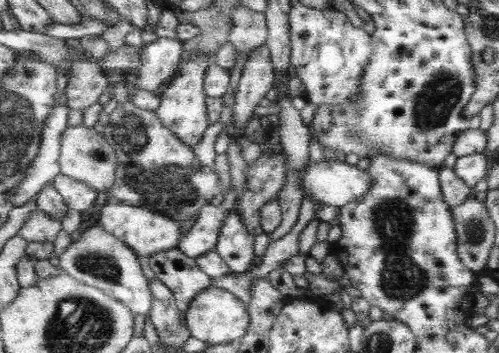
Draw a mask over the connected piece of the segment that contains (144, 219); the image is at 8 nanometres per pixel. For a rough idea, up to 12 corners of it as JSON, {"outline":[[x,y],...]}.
{"outline":[[110,195],[99,225],[141,259],[179,248],[182,225]]}

